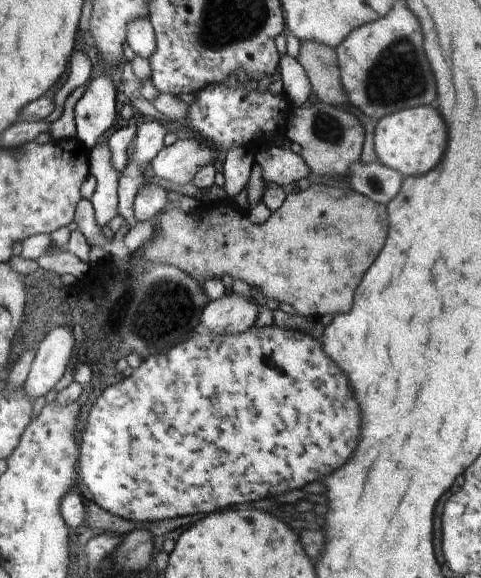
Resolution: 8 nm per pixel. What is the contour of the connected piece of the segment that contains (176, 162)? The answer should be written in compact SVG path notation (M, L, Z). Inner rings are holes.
M178 139L174 144L162 147L151 160L152 168L160 178L176 184L191 181L200 168L213 165L218 148L193 139Z

